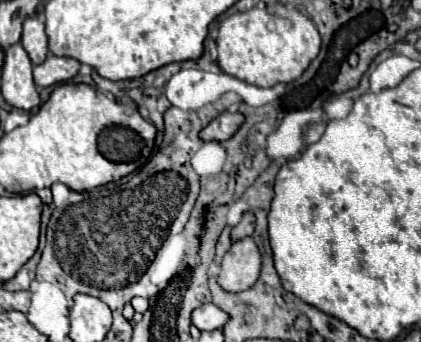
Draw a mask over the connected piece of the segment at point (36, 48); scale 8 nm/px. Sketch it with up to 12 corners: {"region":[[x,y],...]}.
{"region":[[37,16],[23,24],[21,44],[33,64],[47,58],[45,24]]}

